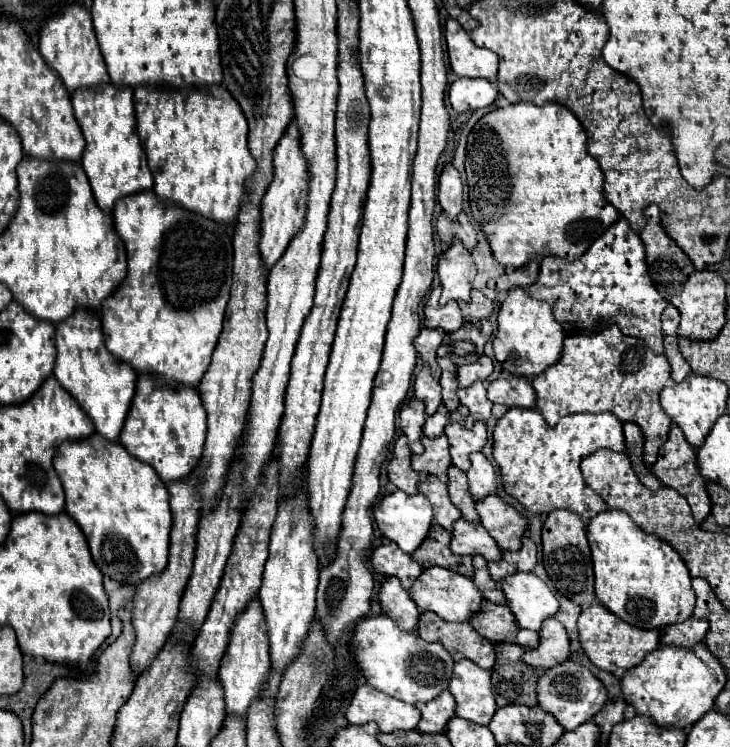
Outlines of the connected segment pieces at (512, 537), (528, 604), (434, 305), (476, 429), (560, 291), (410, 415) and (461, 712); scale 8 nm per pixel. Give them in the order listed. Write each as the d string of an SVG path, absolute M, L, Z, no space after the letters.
M488 495L486 499L476 503L476 511L480 517L480 525L492 535L492 539L504 551L518 551L520 539L528 527L526 519L518 515L518 511L504 503L498 495Z
M514 573L498 581L516 623L524 629L538 631L542 621L554 617L558 611L558 599L546 587L546 583L534 573Z
M436 287L428 301L426 301L426 307L424 307L424 325L430 327L430 329L436 329L436 327L442 327L446 333L450 331L458 331L464 323L462 319L462 313L460 313L460 307L456 301L448 301L444 307L438 303L438 297L440 297L440 287Z
M450 421L446 423L444 433L450 443L452 465L456 465L462 471L468 471L470 467L468 455L474 451L480 451L486 445L486 425L482 421L476 421L474 427L464 429L460 423Z
M618 217L582 257L574 261L544 257L538 281L526 291L532 299L546 301L552 307L554 319L566 335L588 335L616 323L624 335L642 339L654 353L664 353L660 315L668 303L654 289L646 267L644 243L624 217Z
M410 399L408 403L402 405L400 427L402 427L404 435L408 437L408 447L412 449L412 453L424 451L424 445L420 443L424 421L426 421L426 411L424 411L424 403L420 399Z
M470 659L454 663L454 675L450 679L450 693L456 699L456 715L478 725L488 725L496 701L492 695L490 671L480 669Z

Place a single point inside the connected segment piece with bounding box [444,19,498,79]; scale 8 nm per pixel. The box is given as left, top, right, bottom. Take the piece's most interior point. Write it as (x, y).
(467, 60)

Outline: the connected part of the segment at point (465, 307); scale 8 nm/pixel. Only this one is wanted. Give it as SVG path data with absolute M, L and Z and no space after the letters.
M472 291L470 303L460 303L466 319L484 319L492 313L492 301L488 301L480 291Z

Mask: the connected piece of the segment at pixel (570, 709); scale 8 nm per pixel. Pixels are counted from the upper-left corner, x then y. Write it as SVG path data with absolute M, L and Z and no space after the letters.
M564 661L544 671L538 681L538 707L550 713L566 731L576 729L578 725L590 721L606 703L604 685L582 665L574 661Z

